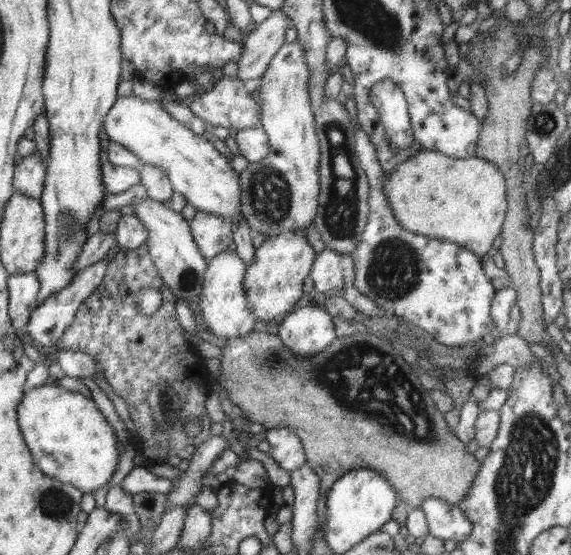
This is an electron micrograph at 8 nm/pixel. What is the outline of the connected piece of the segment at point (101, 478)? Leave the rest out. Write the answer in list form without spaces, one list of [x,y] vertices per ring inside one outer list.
[[[55,383],[24,390],[17,422],[35,466],[44,475],[85,492],[107,485],[118,465],[116,434],[92,398]]]

